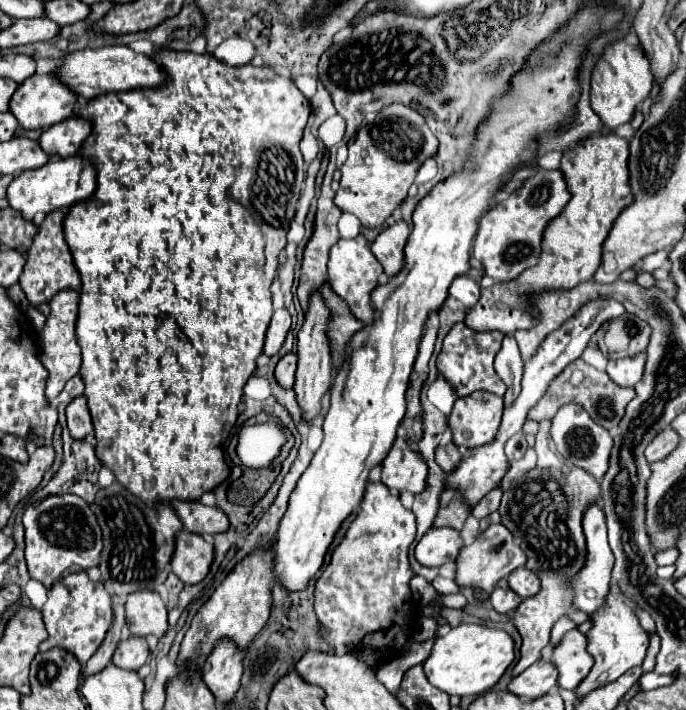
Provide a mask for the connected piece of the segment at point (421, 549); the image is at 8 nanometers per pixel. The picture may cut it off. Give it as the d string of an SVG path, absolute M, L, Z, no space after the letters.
M430 528L416 546L416 560L422 566L436 568L456 560L456 552L462 548L462 538L452 528Z

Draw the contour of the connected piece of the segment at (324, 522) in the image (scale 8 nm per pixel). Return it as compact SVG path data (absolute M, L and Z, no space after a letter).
M592 6L578 12L576 20L568 22L550 42L542 44L530 56L528 70L512 80L512 96L496 102L492 116L478 134L472 160L466 168L438 184L416 206L412 216L414 230L404 248L406 262L390 282L376 286L372 292L374 322L358 330L346 346L348 362L344 362L330 386L330 408L324 418L322 446L300 476L290 496L288 512L280 520L274 540L274 560L282 564L276 566L276 576L288 590L302 590L320 570L342 520L360 506L368 472L390 452L396 426L406 414L408 378L418 356L424 324L446 302L452 280L470 272L468 258L478 232L478 218L492 206L492 198L504 182L502 176L534 156L536 134L570 122L580 96L576 82L580 54L586 50L590 38L600 30L612 28L620 18L622 14L618 10Z

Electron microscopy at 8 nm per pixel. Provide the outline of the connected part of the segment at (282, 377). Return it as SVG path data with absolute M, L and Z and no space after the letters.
M286 354L280 358L274 370L274 378L282 388L292 388L294 386L294 372L296 372L296 354Z

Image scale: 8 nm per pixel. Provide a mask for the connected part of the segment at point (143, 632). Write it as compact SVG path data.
M138 590L126 598L126 624L134 636L164 636L168 630L166 604L154 590Z

